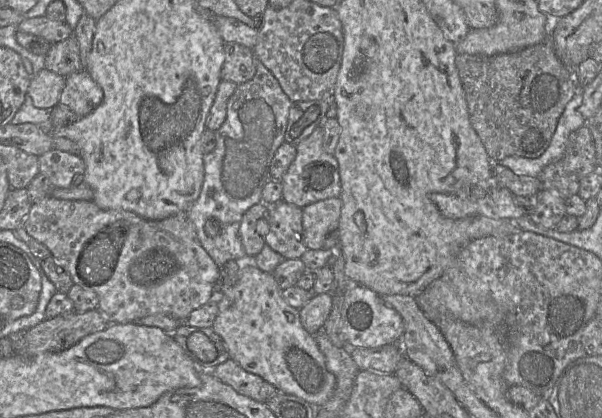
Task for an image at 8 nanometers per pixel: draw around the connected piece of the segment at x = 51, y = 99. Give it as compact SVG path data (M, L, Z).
M44 68L31 76L27 94L35 107L52 109L59 103L64 86L65 77Z

